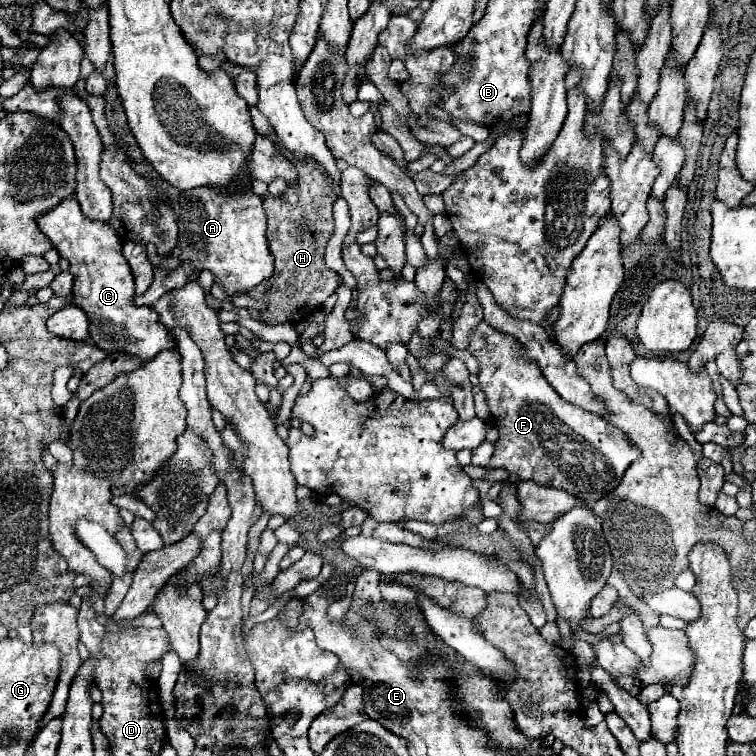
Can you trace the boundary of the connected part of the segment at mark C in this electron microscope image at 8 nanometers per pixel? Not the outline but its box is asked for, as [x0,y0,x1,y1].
[38,198,176,364]

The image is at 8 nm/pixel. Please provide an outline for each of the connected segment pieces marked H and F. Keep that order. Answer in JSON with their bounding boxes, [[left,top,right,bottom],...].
[[250,158,342,324],[468,320,640,504]]

